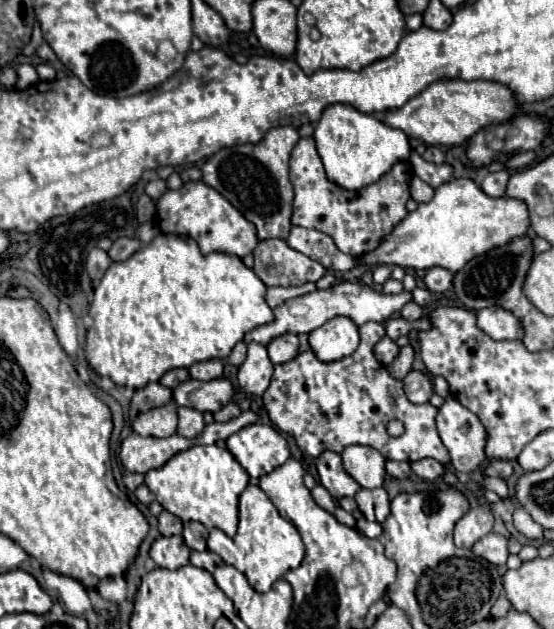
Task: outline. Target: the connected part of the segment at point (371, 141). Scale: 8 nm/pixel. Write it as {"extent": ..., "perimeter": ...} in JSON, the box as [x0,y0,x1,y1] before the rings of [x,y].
{"extent":[315,105,411,191],"perimeter":[[[329,105],[323,111],[323,117],[315,125],[315,143],[317,153],[323,161],[327,179],[335,185],[353,191],[363,189],[375,183],[381,175],[385,175],[397,161],[407,161],[411,153],[409,137],[393,129],[373,115],[361,113],[351,105]]]}

